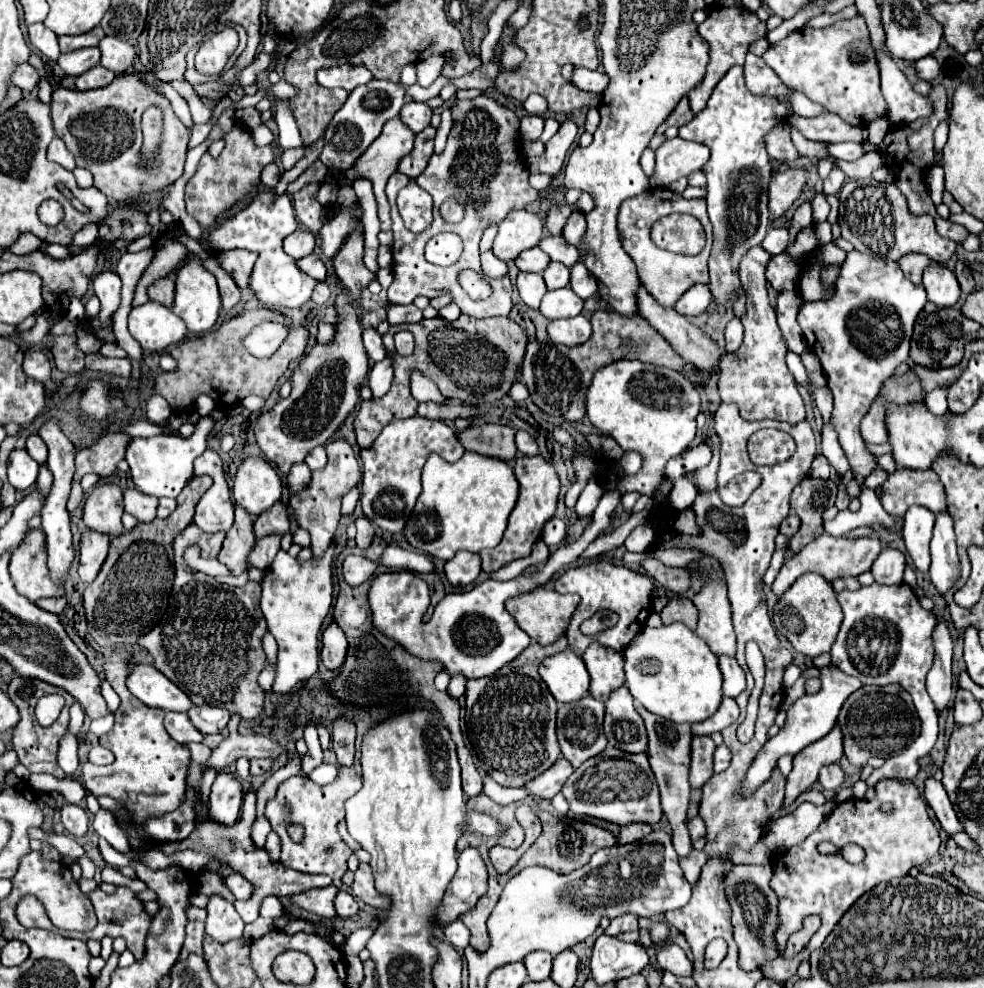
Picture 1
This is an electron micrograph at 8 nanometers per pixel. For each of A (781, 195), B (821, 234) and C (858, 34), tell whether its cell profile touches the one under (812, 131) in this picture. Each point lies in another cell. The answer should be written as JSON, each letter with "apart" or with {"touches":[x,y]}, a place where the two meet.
{"A":"apart","B":"apart","C":{"touches":[844,119]}}

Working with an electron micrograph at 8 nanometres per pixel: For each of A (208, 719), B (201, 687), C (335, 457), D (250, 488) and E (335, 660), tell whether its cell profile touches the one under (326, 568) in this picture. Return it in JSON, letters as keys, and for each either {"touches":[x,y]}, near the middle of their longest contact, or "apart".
{"A":"apart","B":{"touches":[260,607]},"C":{"touches":[326,549]},"D":"apart","E":{"touches":[320,645]}}

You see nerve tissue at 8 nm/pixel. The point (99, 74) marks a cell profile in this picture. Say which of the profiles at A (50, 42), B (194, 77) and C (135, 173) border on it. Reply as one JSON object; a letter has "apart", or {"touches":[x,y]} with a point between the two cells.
{"A":"apart","B":"apart","C":{"touches":[96,88]}}

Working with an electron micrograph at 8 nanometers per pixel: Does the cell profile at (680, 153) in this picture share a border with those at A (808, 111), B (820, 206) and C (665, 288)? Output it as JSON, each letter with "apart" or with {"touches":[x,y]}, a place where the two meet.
{"A":"apart","B":"apart","C":{"touches":[659,186]}}

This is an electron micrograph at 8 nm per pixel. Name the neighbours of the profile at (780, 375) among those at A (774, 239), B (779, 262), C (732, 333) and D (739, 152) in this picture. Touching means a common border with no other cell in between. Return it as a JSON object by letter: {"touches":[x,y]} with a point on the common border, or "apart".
{"A":{"touches":[766,249]},"B":{"touches":[766,268]},"C":{"touches":[742,340]},"D":{"touches":[739,265]}}

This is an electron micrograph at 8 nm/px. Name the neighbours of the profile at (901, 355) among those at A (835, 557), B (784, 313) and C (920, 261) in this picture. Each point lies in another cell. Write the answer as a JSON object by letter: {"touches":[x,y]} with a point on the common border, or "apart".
{"A":{"touches":[834,535]},"B":{"touches":[800,327]},"C":{"touches":[906,276]}}

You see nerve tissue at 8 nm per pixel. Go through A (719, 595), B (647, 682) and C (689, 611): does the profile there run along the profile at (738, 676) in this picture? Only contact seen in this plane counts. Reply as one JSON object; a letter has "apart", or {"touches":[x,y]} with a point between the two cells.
{"A":{"touches":[726,656]},"B":{"touches":[721,676]},"C":"apart"}

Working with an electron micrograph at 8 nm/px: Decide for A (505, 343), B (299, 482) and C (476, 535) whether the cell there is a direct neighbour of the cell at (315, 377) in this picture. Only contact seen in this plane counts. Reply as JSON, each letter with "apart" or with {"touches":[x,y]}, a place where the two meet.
{"A":{"touches":[358,405]},"B":{"touches":[293,465]},"C":"apart"}

